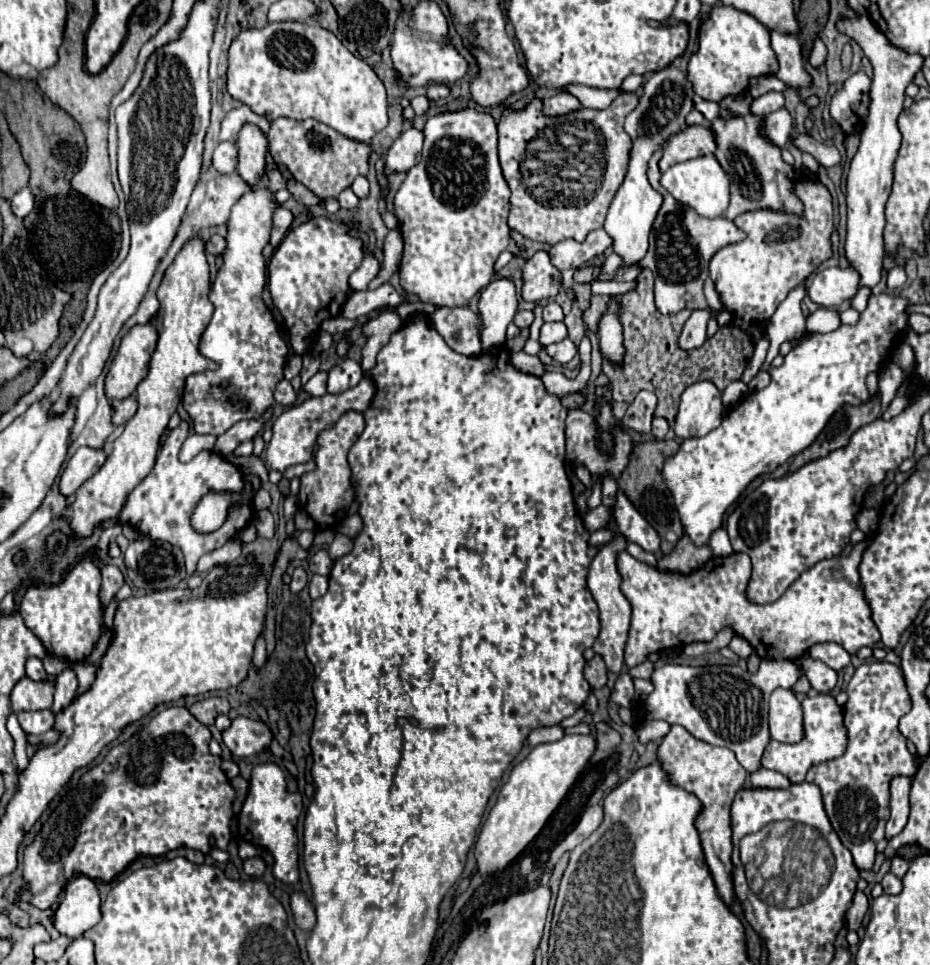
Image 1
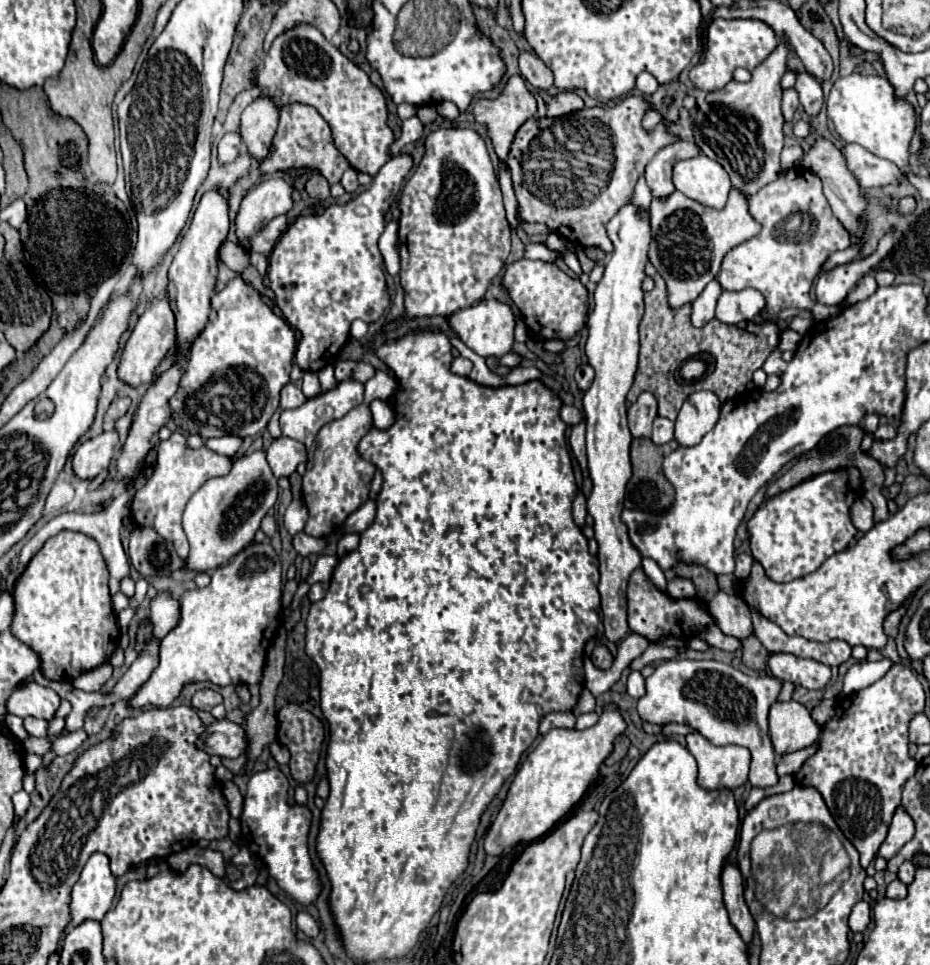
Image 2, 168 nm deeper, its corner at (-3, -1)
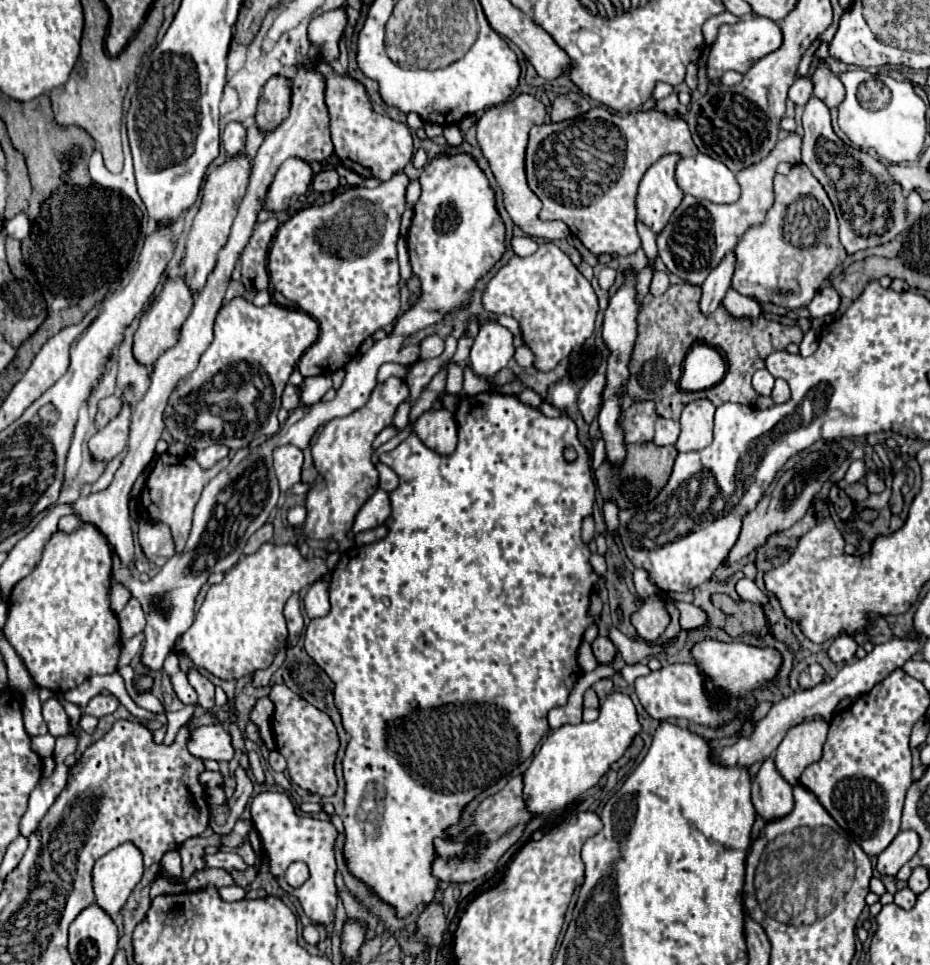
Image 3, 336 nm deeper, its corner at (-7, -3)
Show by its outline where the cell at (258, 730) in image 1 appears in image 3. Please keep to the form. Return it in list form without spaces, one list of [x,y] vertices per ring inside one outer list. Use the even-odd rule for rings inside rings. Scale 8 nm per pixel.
[[[198,726],[192,730],[188,750],[192,756],[202,760],[232,760],[234,746],[232,736],[224,726]]]

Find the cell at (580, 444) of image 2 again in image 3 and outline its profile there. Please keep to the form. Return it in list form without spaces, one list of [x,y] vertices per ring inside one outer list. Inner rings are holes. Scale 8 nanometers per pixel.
[[[596,374],[580,390],[580,412],[584,416],[584,420],[586,420],[586,424],[592,424],[592,420],[598,414],[602,388],[604,388],[604,376]]]

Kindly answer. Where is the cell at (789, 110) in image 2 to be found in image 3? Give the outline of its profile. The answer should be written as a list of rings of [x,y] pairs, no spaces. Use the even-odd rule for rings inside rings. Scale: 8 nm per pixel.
[[[798,78],[798,80],[792,84],[792,88],[788,90],[788,98],[790,98],[796,106],[804,106],[810,96],[812,96],[812,82],[810,82],[810,78]]]

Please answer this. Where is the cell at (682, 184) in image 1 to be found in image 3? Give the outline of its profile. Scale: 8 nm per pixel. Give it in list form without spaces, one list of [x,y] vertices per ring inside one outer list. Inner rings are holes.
[[[704,154],[682,158],[676,166],[676,182],[684,194],[714,204],[732,204],[740,198],[740,186],[736,184],[734,172]]]

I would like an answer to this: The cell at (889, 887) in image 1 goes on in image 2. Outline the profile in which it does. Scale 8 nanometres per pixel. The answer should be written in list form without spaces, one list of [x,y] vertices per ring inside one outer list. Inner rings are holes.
[[[898,878],[894,882],[888,884],[888,890],[886,890],[886,896],[888,898],[894,898],[894,900],[900,900],[900,898],[906,898],[908,896],[908,890],[906,890],[906,884],[900,882]]]

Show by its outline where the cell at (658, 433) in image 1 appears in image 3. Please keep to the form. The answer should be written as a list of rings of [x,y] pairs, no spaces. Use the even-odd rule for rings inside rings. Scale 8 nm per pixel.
[[[658,418],[656,420],[656,436],[654,436],[654,444],[656,446],[668,446],[668,444],[676,444],[680,436],[680,424],[674,420],[666,420],[666,418]]]

